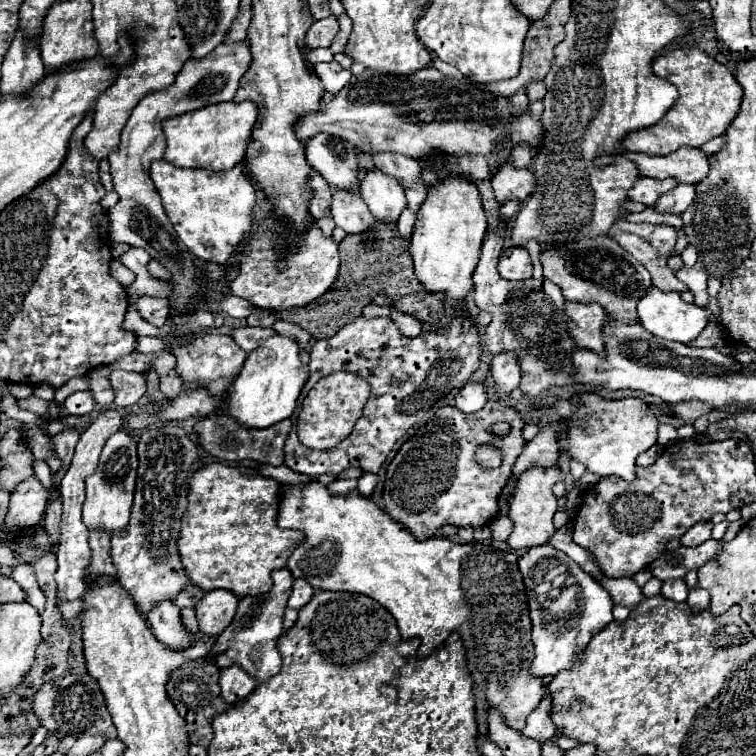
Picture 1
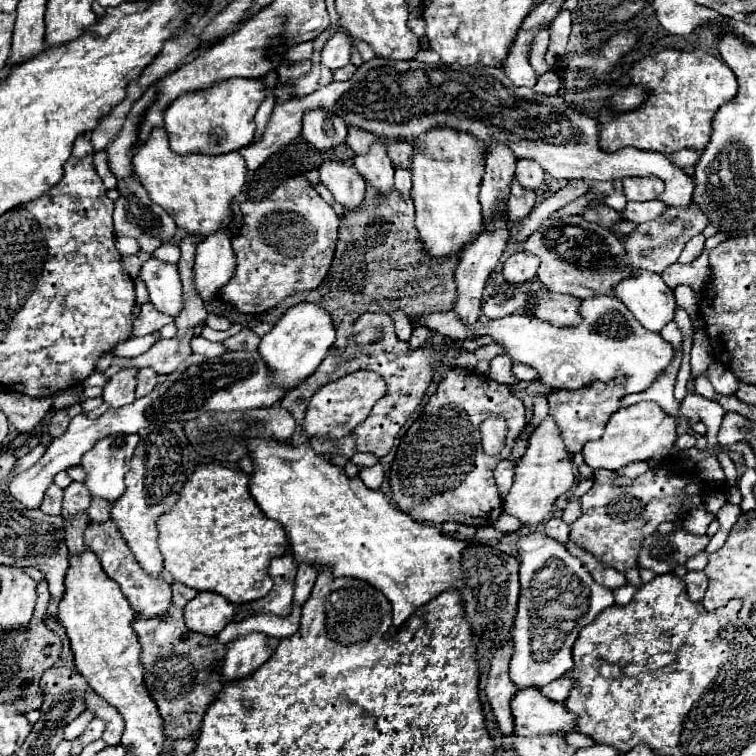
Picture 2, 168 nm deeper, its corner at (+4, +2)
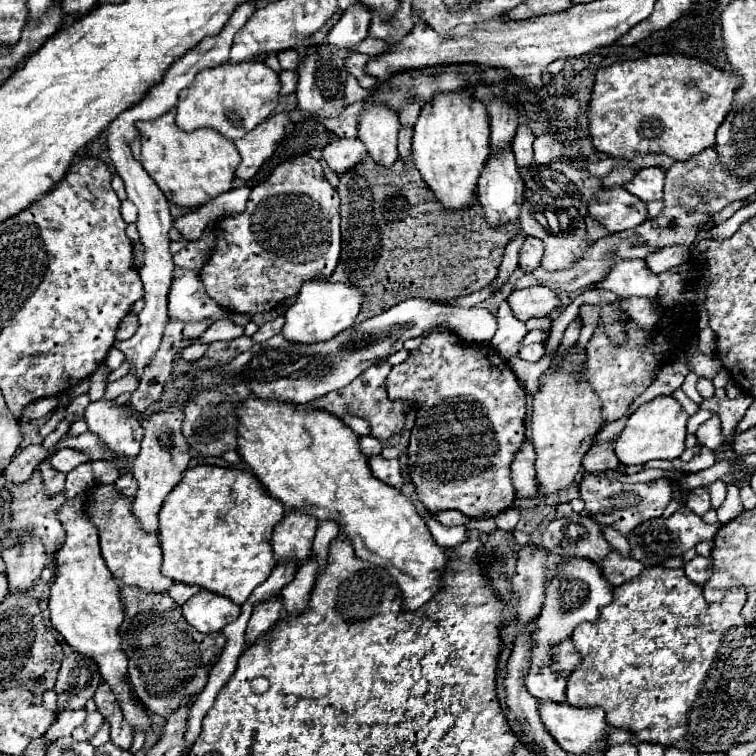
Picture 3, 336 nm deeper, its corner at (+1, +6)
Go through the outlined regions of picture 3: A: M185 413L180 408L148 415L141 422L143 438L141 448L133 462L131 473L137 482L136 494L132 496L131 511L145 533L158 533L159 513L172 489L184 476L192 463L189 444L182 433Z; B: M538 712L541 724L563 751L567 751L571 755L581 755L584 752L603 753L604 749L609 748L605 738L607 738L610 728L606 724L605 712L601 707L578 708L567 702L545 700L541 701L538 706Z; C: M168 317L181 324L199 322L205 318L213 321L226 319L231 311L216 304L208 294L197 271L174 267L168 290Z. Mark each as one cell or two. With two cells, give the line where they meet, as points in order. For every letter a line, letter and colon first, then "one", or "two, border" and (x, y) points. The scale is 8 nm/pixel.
A: one
B: one
C: one

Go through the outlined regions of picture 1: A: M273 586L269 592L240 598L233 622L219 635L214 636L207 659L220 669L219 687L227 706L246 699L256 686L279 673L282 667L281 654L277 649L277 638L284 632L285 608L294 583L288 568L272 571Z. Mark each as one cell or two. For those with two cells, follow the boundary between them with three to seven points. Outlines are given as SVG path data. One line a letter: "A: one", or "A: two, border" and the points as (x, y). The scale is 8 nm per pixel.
A: two, border (220, 670), (231, 665), (240, 666), (254, 679), (256, 685)

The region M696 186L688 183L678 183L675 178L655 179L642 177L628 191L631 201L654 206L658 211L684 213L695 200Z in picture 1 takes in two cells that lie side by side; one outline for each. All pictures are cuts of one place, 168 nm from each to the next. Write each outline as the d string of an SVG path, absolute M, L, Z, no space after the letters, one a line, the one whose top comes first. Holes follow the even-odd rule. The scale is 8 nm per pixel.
M642 177L635 180L635 183L628 191L631 201L643 204L643 206L654 206L661 195L673 190L677 185L675 178L655 179L654 177Z
M677 183L673 190L661 195L654 208L658 211L684 213L687 207L695 200L696 186L688 183Z

